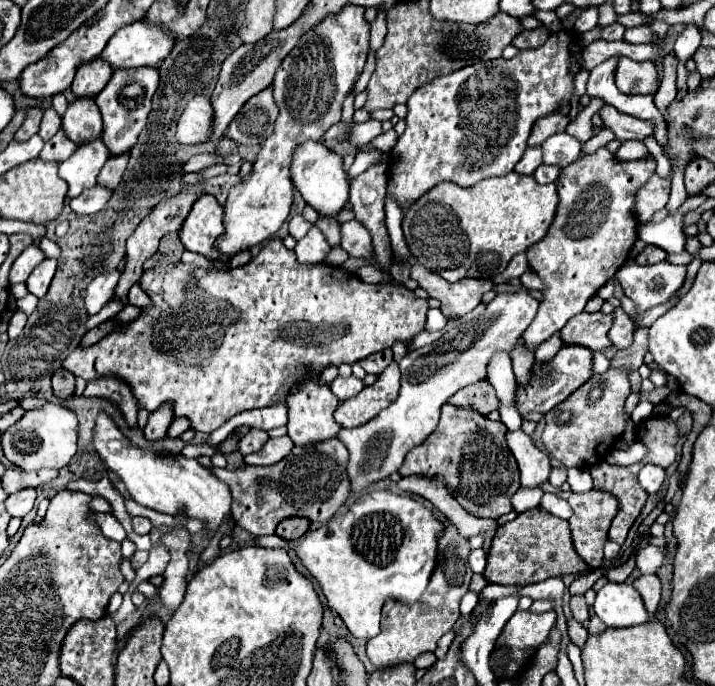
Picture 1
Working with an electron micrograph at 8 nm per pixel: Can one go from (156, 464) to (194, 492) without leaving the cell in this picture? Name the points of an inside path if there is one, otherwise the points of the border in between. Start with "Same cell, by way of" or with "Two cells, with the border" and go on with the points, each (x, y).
Same cell, by way of (171, 483)

